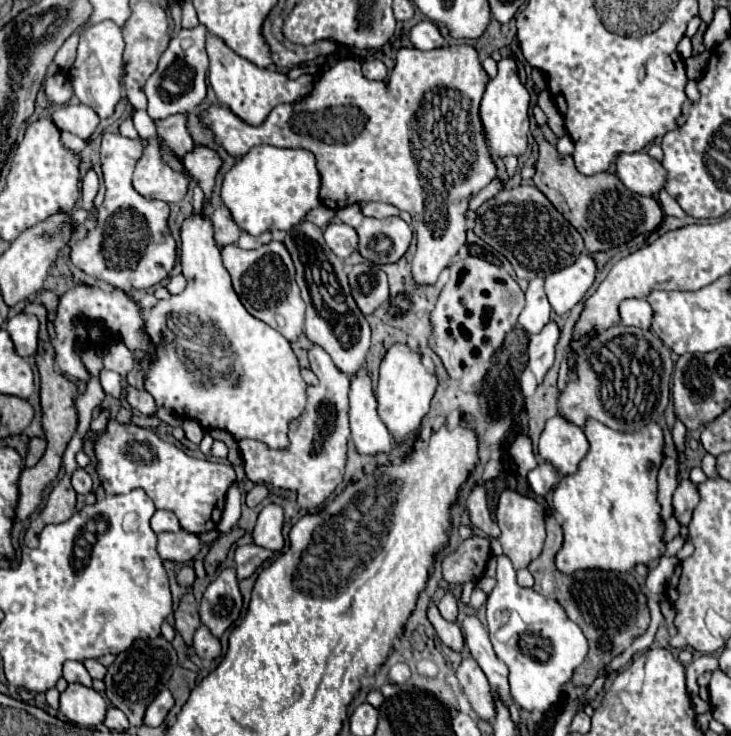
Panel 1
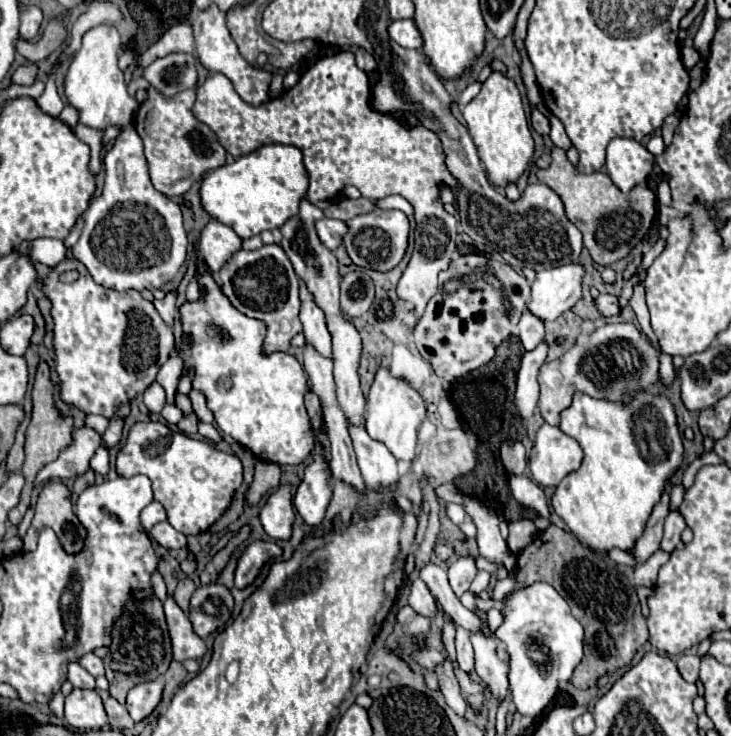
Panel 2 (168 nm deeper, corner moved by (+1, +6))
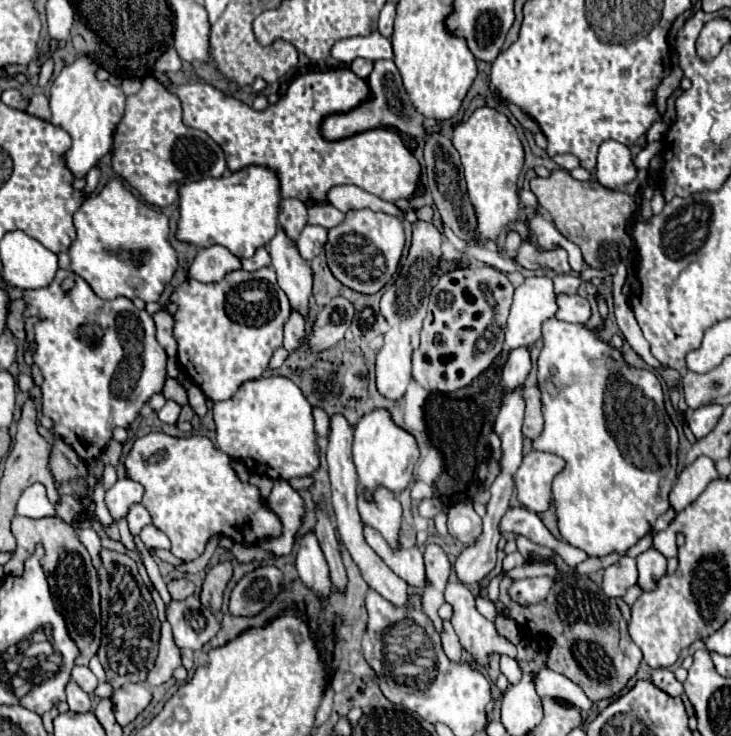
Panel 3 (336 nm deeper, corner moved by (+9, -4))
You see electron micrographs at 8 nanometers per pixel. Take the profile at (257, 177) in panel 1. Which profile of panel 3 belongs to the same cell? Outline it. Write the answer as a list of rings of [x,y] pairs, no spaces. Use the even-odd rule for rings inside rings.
[[[248,166],[240,172],[232,172],[230,176],[220,178],[204,178],[198,182],[180,186],[180,220],[176,236],[182,242],[196,244],[198,248],[206,248],[212,244],[226,246],[238,258],[250,258],[256,248],[268,244],[278,228],[278,212],[280,212],[280,178],[270,168]]]

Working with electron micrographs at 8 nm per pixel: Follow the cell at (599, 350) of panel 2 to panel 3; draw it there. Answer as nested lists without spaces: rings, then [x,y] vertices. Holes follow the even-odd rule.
[[[530,386],[524,388],[524,400],[526,400],[526,416],[524,416],[524,426],[522,432],[528,438],[540,436],[544,428],[544,418],[542,418],[542,404],[540,404],[540,388]]]

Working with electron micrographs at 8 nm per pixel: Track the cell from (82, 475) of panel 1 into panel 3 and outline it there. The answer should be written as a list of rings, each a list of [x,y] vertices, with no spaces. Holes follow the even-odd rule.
[[[32,484],[20,496],[16,514],[28,518],[44,518],[44,516],[54,516],[56,512],[50,500],[46,498],[46,488],[42,484]]]

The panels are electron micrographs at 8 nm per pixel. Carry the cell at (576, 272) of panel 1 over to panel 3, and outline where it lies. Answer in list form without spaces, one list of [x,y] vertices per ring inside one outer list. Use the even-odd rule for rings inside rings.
[[[530,276],[514,292],[506,324],[506,344],[510,348],[532,346],[542,336],[542,324],[556,316],[554,282],[548,276]]]

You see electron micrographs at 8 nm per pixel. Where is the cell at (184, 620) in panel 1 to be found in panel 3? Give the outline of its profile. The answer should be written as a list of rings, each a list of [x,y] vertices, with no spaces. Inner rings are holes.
[[[178,578],[178,580],[168,582],[168,592],[174,600],[184,600],[184,598],[194,594],[194,584],[186,578]]]

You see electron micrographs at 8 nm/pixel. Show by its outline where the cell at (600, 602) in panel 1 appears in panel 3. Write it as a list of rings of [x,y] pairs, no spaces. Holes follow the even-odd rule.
[[[560,570],[552,580],[554,584],[540,604],[516,604],[508,596],[512,578],[504,576],[500,582],[500,600],[510,610],[510,618],[522,628],[522,634],[548,638],[550,644],[554,640],[548,652],[548,668],[578,684],[592,702],[616,696],[642,662],[642,652],[630,638],[616,600],[604,596],[602,588],[592,578],[572,570]]]

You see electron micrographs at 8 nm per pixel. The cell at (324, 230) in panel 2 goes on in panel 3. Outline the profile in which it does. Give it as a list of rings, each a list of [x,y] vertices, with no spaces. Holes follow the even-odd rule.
[[[306,226],[298,238],[298,250],[300,250],[300,256],[304,260],[312,260],[316,258],[322,250],[324,250],[324,244],[328,240],[328,230],[326,228],[320,228],[320,226]]]

